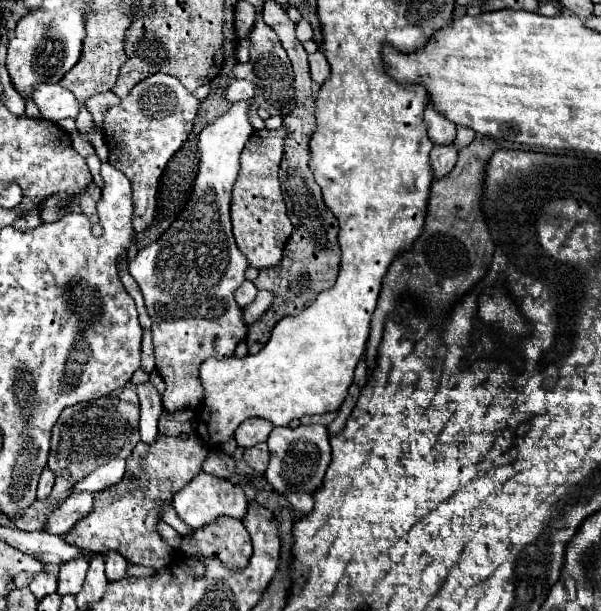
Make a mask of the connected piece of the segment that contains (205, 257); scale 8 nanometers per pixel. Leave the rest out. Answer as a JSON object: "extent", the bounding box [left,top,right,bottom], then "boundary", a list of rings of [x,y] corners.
{"extent":[129,102,253,412],"boundary":[[[235,102],[227,114],[201,130],[199,172],[187,206],[157,242],[141,248],[129,262],[129,274],[139,284],[153,320],[155,362],[165,382],[163,406],[167,412],[197,408],[203,400],[203,386],[199,382],[201,362],[211,356],[233,356],[235,346],[247,336],[247,324],[233,292],[245,282],[245,268],[249,264],[231,234],[229,202],[239,172],[241,150],[253,134],[247,118],[249,102]]]}

